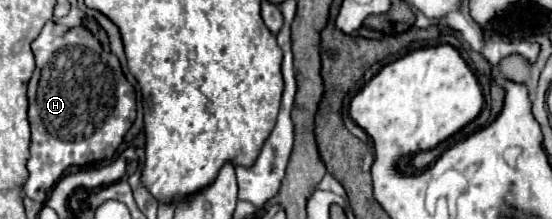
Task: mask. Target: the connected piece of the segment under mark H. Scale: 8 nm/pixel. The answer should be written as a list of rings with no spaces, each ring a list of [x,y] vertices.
[[[48,21],[32,43],[32,53],[36,59],[36,71],[28,83],[32,141],[26,163],[28,179],[22,191],[30,199],[44,203],[48,189],[54,187],[68,167],[84,167],[110,159],[116,153],[136,119],[136,101],[134,87],[126,81],[118,57],[104,53],[86,27],[54,35],[52,21]]]

